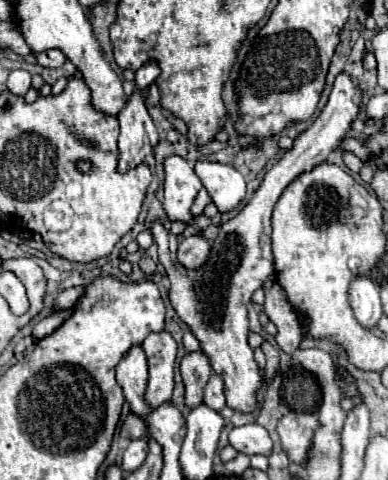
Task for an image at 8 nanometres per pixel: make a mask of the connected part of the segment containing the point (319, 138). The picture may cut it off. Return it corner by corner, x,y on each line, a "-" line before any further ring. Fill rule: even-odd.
346,72
338,74
328,102
318,114
318,118
302,136
294,140
294,146
266,172
260,188
240,210
240,214
220,226
218,238
214,240
214,248
204,266
196,270
186,270
176,260
177,236
172,235
160,224
152,224
150,228
154,242
158,244
160,262
170,278
170,304
180,316
180,320
184,320
190,326
192,334
200,342
200,350
210,360
210,366
216,372
216,376
224,380
226,406
230,406
232,410
244,414
254,412
258,408
256,396
264,384
260,368
248,344
248,304
252,292
274,274
274,260
270,250
272,208
292,180
322,164
328,158
328,154
346,138
360,110
360,102
362,92
356,86
356,82

